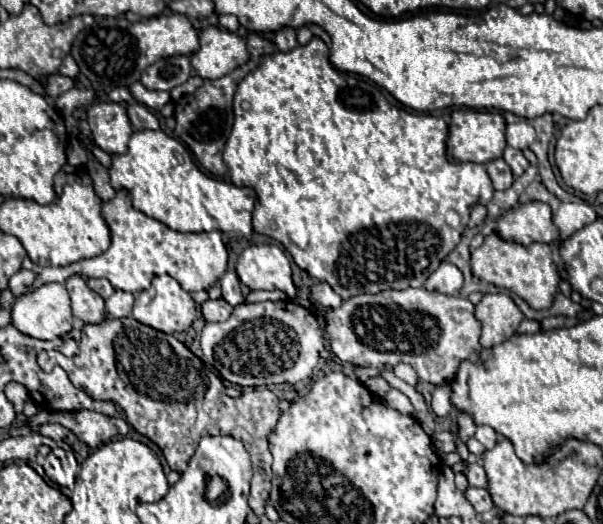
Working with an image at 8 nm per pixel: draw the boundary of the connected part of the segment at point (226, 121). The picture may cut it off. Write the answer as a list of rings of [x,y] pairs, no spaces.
[[[245,34],[245,42],[251,52],[251,60],[247,64],[235,68],[233,72],[229,72],[227,76],[221,76],[217,80],[205,80],[203,86],[197,88],[193,94],[187,94],[179,102],[175,102],[175,120],[177,120],[175,134],[177,134],[177,138],[191,148],[197,162],[205,170],[209,170],[213,176],[227,174],[227,166],[223,164],[221,154],[223,154],[225,142],[229,140],[229,134],[233,128],[233,94],[237,90],[237,82],[241,82],[241,78],[245,78],[251,70],[255,70],[265,54],[273,54],[277,50],[273,46],[273,42],[269,42],[267,38],[263,38],[259,34]]]

